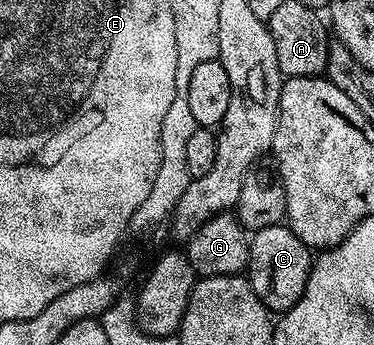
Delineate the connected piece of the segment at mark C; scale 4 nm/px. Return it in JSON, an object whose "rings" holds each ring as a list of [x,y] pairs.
{"rings":[[[276,223],[252,232],[247,278],[259,301],[263,301],[269,312],[284,313],[291,310],[303,297],[303,289],[307,285],[314,262],[310,247],[287,225]]]}

